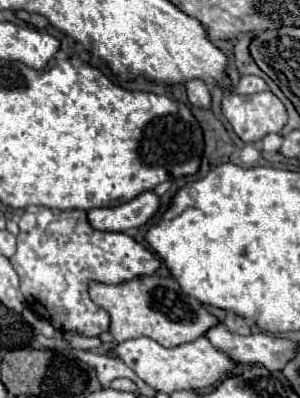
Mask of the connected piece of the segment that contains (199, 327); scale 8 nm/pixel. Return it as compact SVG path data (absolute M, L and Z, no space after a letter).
M164 274L142 276L116 286L90 282L90 296L110 314L110 332L116 342L148 336L160 346L174 348L186 342L194 342L200 336L206 336L206 332L214 328L214 324L220 324L220 320L204 304L200 304L192 296L186 296L186 292L182 292L180 284L174 278Z

